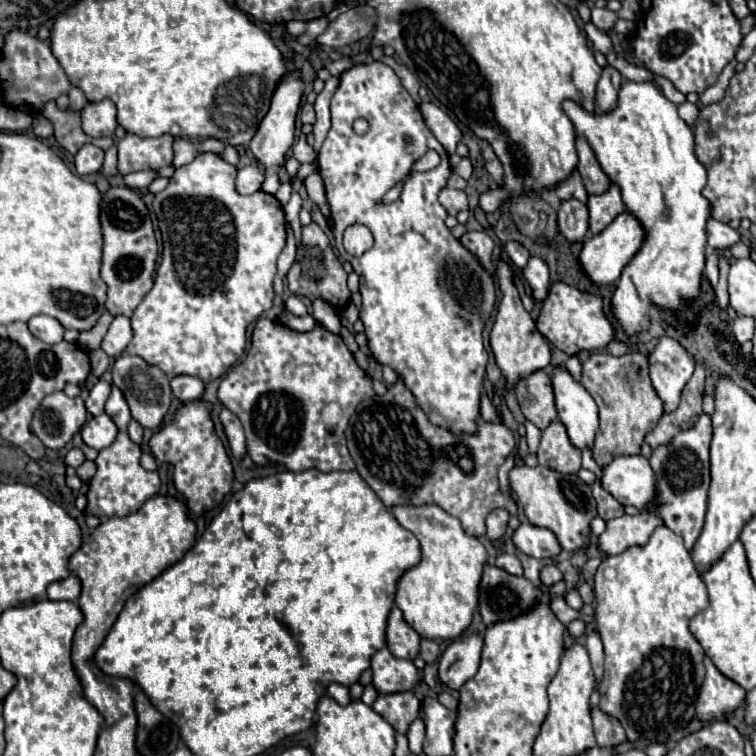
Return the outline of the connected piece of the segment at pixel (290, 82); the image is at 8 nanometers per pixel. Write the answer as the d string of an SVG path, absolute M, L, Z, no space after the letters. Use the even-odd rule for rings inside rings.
M295 71L293 75L285 75L283 81L279 83L273 99L271 99L271 107L269 107L269 113L265 115L265 119L261 121L249 149L251 153L255 155L255 159L263 165L265 169L265 181L261 185L261 191L269 193L269 195L275 195L281 181L279 181L279 171L281 171L281 165L285 163L285 157L291 149L291 145L295 143L295 117L297 117L297 111L299 111L299 105L301 105L301 95L303 95L303 83L299 79L299 71Z

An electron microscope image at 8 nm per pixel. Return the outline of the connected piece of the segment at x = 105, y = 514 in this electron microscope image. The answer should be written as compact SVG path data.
M113 387L113 391L111 391L111 397L105 405L105 413L115 421L119 435L113 441L113 445L99 451L99 455L95 459L97 473L93 475L93 479L89 483L87 507L83 511L85 515L95 515L99 519L129 515L129 513L137 511L141 507L141 503L145 503L145 499L151 499L159 491L159 473L157 471L145 471L139 465L139 457L143 451L127 435L127 425L131 421L131 413L129 413L129 405L127 405L123 393L117 387Z

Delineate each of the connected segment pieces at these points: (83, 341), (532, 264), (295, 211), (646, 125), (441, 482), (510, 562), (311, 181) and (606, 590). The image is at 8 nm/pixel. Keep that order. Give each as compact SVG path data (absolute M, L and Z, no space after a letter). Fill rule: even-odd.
M103 313L101 319L99 319L99 323L97 323L91 331L81 333L81 337L79 337L79 345L83 345L83 347L89 349L89 351L97 349L97 347L101 345L101 339L103 339L103 335L105 335L105 331L107 331L111 319L113 319L113 317L111 317L109 313Z
M531 257L527 267L523 269L523 277L531 285L535 301L543 301L547 297L547 293L549 293L549 287L551 287L549 269L547 269L545 261L539 259L539 257Z
M291 193L291 201L285 205L285 219L291 223L297 247L301 245L301 223L299 223L299 209L301 209L301 197L299 193Z
M623 81L623 87L619 91L619 105L611 113L589 113L573 101L563 103L563 109L567 117L573 121L575 131L589 141L601 169L611 179L611 183L615 183L621 189L627 211L635 215L635 219L641 223L645 231L641 249L625 265L617 281L617 289L611 297L613 317L621 323L627 337L633 337L649 329L651 307L661 307L681 313L687 309L687 305L693 299L699 297L701 277L705 269L705 247L707 247L705 227L707 221L711 219L711 203L703 197L707 171L695 155L695 139L691 127L677 115L677 107L671 101L667 103L667 97L651 83L649 83L649 99L643 99L641 91L645 91L645 83Z
M397 381L383 397L375 397L371 401L359 403L355 415L347 427L347 447L357 465L359 475L367 481L367 485L379 495L379 499L387 507L395 505L437 505L449 515L457 517L463 525L463 531L471 537L485 535L485 519L495 509L505 509L511 515L517 515L517 505L511 495L503 495L497 481L497 469L505 459L515 451L515 437L509 427L503 423L493 425L479 421L479 431L475 435L455 435L447 429L435 427L427 421L427 415L417 407L415 397Z
M499 553L495 565L501 567L503 571L507 571L509 575L523 575L521 561L519 561L515 555L511 555L511 553Z
M311 173L307 179L305 179L305 187L307 187L307 193L309 197L319 205L321 213L325 217L329 217L329 205L327 205L327 199L325 199L325 187L321 183L321 177L317 173Z
M661 525L653 531L647 545L605 557L595 573L595 601L595 629L605 649L605 675L599 687L599 709L613 715L623 725L629 743L685 729L695 717L697 695L705 679L705 655L699 641L689 631L689 621L697 611L703 611L709 605L709 597L683 539Z

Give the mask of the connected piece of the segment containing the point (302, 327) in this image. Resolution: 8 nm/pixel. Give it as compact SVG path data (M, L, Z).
M285 307L281 309L279 313L279 321L283 321L287 327L291 327L293 331L311 331L315 327L315 319L311 315L305 315L305 317L297 317L297 315L291 315Z

